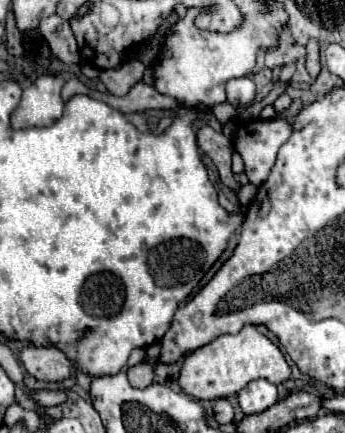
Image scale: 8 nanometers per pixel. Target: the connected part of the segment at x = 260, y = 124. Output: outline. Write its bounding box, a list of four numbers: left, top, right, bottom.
[235,120,291,186]

